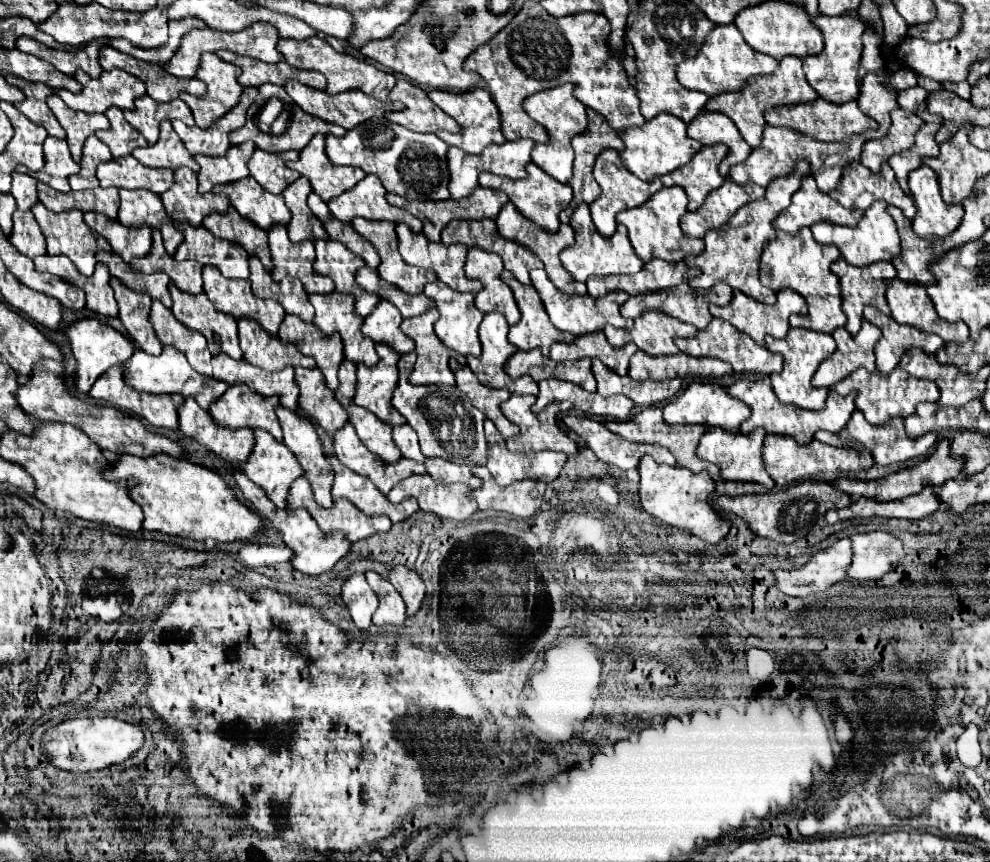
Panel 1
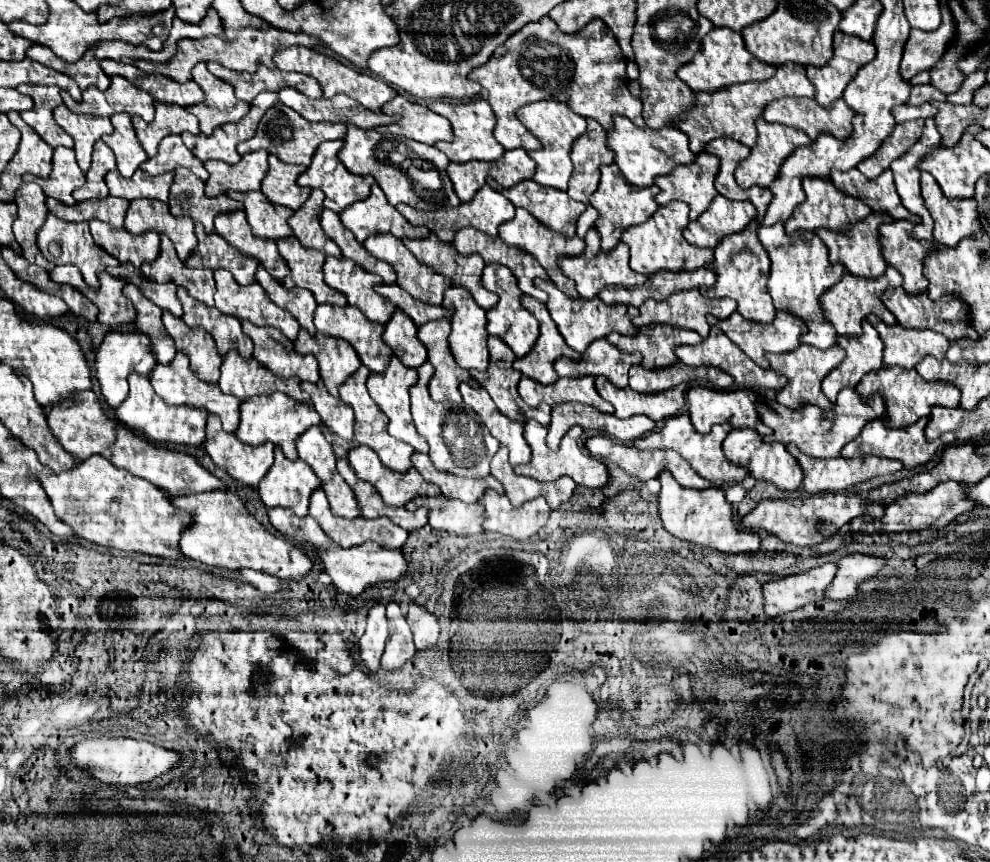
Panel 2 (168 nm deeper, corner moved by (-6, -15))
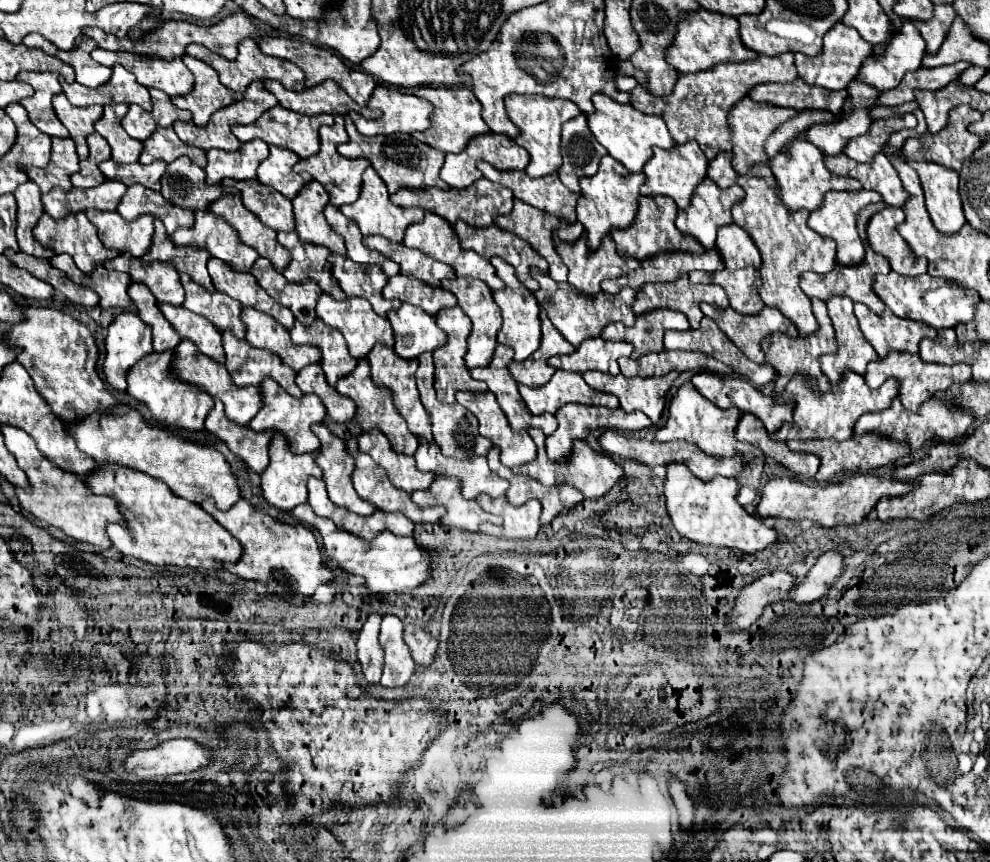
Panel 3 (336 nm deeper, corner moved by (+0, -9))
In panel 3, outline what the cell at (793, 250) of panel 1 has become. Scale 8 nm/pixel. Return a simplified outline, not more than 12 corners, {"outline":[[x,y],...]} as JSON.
{"outline":[[718,154],[708,178],[762,254],[760,298],[802,336],[818,330],[802,272],[836,266],[836,242],[788,210],[768,164],[746,176]]}

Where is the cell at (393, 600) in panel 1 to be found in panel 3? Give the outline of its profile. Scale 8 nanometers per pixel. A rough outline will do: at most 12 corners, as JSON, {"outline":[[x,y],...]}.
{"outline":[[382,616],[380,644],[384,674],[380,684],[404,688],[416,664],[402,638],[398,616]]}

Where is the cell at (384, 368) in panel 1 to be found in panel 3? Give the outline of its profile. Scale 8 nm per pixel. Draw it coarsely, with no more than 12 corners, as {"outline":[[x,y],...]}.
{"outline":[[376,344],[372,380],[394,392],[396,408],[418,438],[432,438],[414,378],[418,360]]}

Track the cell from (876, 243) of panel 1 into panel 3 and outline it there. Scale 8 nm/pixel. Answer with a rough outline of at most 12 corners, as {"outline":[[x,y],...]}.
{"outline":[[830,192],[808,226],[836,240],[836,260],[864,258],[856,214],[883,201],[880,194]]}

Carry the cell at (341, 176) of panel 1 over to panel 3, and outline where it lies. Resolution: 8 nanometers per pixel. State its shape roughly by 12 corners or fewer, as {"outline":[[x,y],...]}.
{"outline":[[344,116],[320,128],[322,148],[300,160],[310,172],[328,190],[334,206],[360,194],[366,158],[350,160],[336,146],[348,142]]}

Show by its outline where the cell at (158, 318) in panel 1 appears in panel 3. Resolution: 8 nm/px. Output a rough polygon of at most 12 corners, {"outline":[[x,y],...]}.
{"outline":[[160,304],[176,332],[202,354],[224,360],[222,336],[204,316]]}

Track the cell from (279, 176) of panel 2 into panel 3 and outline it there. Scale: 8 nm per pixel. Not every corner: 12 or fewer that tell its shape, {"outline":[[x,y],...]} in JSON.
{"outline":[[270,146],[258,180],[292,200],[304,186],[292,170],[300,158]]}

